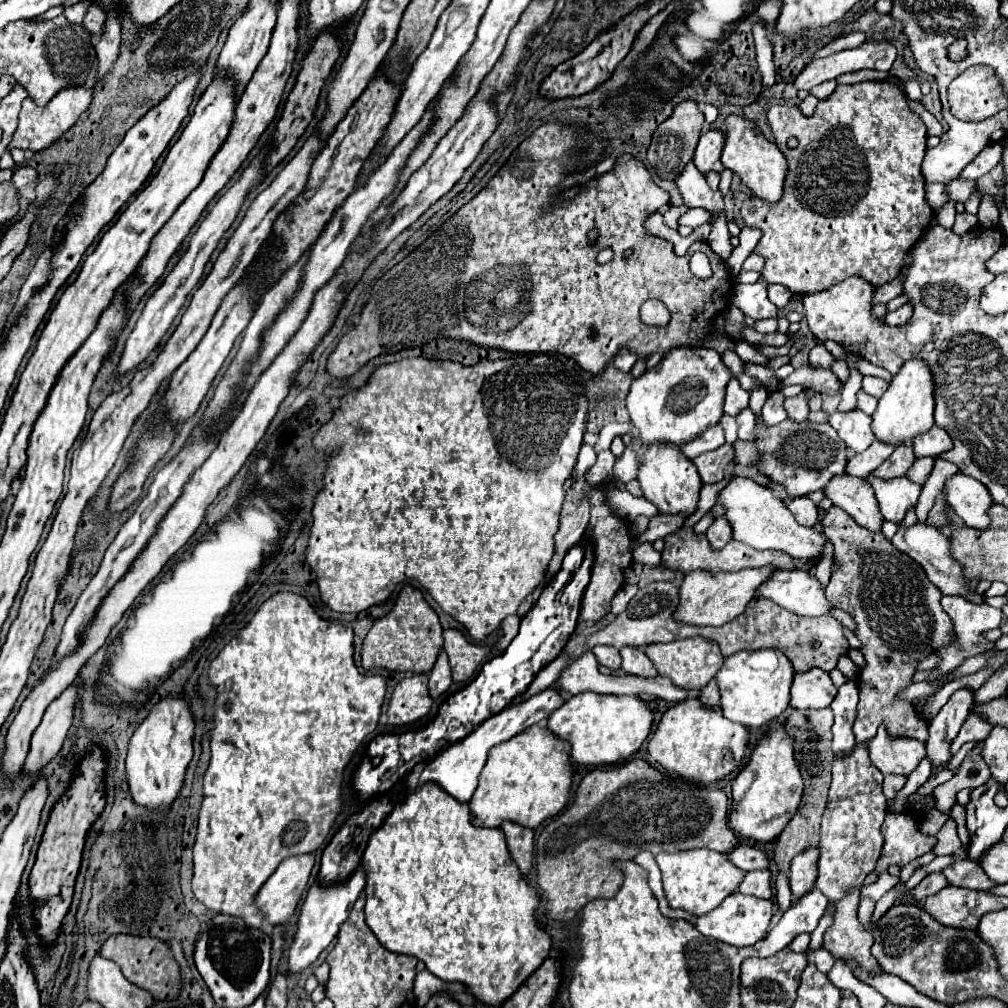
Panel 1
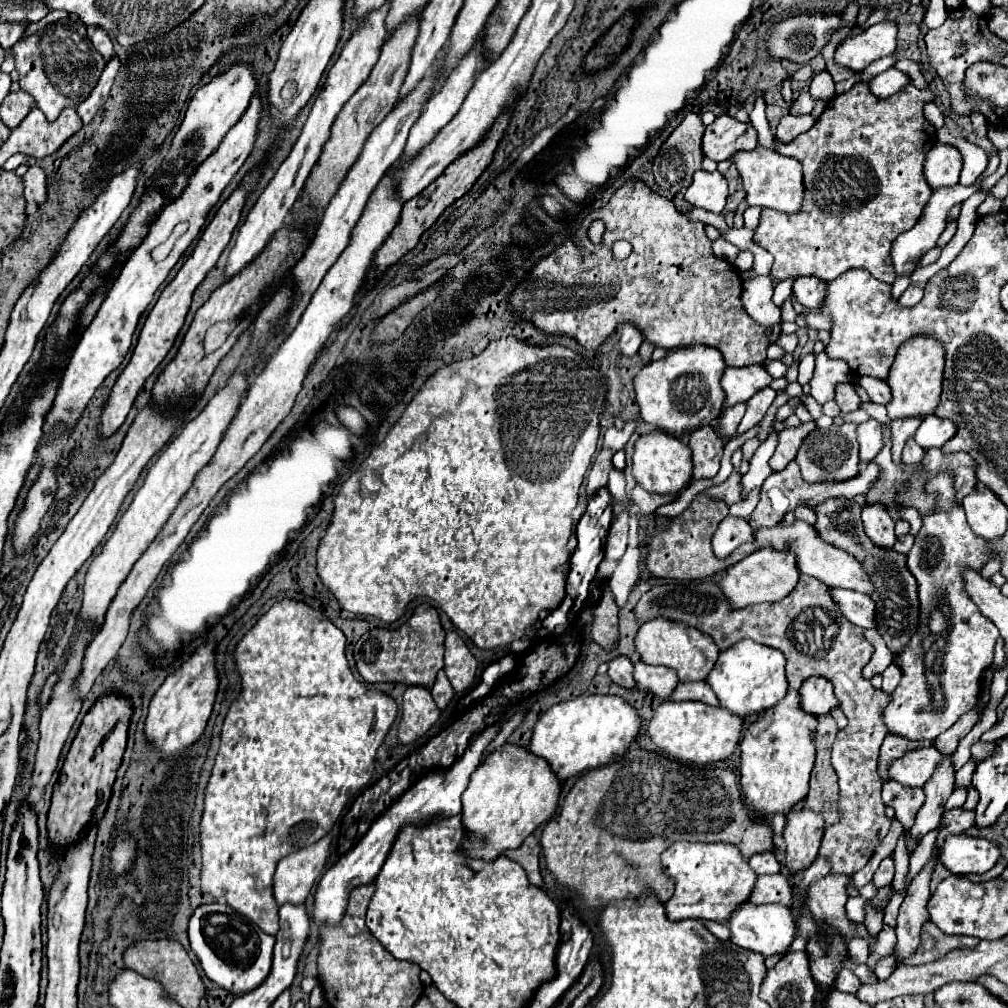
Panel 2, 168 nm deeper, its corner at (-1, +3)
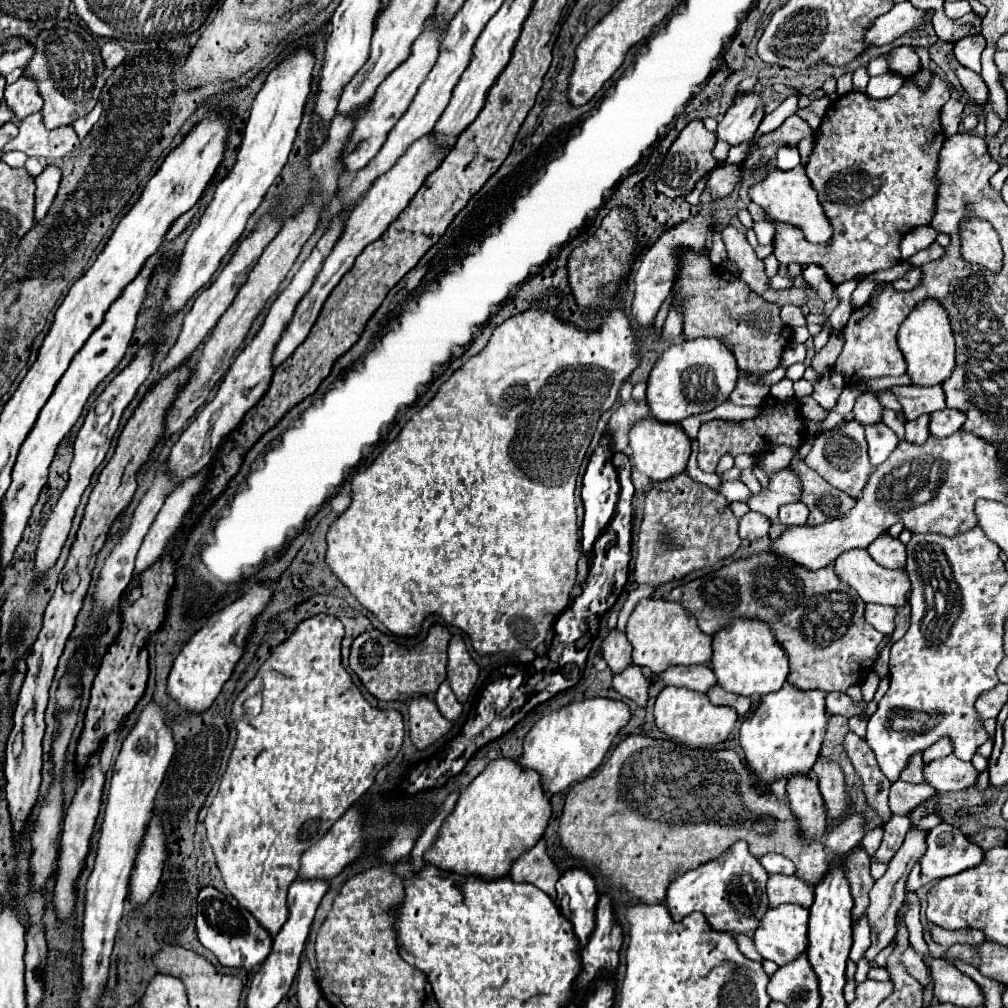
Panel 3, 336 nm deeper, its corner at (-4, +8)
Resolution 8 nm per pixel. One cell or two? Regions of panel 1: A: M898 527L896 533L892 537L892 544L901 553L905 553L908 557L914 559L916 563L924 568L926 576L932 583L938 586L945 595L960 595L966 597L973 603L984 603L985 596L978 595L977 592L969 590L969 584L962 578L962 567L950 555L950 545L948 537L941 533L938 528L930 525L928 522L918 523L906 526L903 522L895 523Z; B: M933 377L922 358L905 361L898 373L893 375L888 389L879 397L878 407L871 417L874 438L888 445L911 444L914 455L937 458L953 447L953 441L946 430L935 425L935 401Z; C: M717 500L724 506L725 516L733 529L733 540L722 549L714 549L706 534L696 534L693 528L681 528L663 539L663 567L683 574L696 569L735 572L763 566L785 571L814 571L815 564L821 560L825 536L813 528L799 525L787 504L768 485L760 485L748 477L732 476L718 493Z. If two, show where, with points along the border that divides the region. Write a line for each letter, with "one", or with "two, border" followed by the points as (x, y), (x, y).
A: one
B: two, border (934, 425), (918, 434), (912, 440), (912, 444)
C: two, border (733, 540), (744, 542), (755, 549), (784, 550), (795, 558), (808, 558), (815, 563)

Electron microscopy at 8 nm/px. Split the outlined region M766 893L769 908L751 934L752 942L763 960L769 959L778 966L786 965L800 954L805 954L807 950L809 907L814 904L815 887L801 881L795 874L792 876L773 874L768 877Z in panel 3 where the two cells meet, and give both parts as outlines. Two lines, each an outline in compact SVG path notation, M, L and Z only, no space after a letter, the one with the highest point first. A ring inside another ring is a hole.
M795 874L792 876L769 875L766 893L769 908L783 904L795 904L809 909L815 900L815 887L801 881Z
M783 904L768 908L765 914L758 921L758 925L751 934L752 942L756 951L763 957L769 959L776 965L786 965L792 959L805 954L808 947L807 931L809 926L809 909L795 904Z

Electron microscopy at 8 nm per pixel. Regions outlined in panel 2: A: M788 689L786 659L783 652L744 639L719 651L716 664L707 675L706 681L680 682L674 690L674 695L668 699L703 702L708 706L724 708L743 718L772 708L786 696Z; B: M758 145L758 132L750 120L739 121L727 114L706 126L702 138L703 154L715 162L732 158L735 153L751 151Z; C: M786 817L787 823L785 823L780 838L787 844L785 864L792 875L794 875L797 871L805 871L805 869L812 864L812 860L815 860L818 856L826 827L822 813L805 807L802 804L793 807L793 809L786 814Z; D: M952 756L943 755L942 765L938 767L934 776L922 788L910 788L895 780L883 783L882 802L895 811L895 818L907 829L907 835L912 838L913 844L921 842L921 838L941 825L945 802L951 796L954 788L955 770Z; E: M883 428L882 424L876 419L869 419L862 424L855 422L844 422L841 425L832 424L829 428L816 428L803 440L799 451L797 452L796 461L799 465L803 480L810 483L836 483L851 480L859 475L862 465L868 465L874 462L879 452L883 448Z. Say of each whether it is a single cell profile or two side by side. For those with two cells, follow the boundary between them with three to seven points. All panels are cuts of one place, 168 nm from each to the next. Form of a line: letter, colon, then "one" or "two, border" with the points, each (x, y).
A: two, border (706, 680), (714, 693), (720, 706)
B: one
C: one
D: two, border (923, 789), (925, 794), (924, 801), (907, 830)
E: two, border (858, 424), (855, 432), (861, 465)

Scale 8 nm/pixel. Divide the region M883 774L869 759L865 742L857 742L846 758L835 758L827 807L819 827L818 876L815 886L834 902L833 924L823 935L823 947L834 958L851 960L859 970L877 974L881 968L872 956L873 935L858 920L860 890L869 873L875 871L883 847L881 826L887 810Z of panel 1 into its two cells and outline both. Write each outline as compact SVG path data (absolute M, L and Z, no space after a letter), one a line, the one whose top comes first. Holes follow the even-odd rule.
M857 742L846 758L835 758L827 807L819 827L818 876L815 886L829 902L841 902L853 890L861 890L869 873L875 871L883 847L881 826L887 810L883 774L869 759L865 742Z
M853 890L841 902L834 902L833 924L823 935L823 947L834 958L851 960L859 970L877 974L881 968L872 956L873 935L858 920L860 890Z

